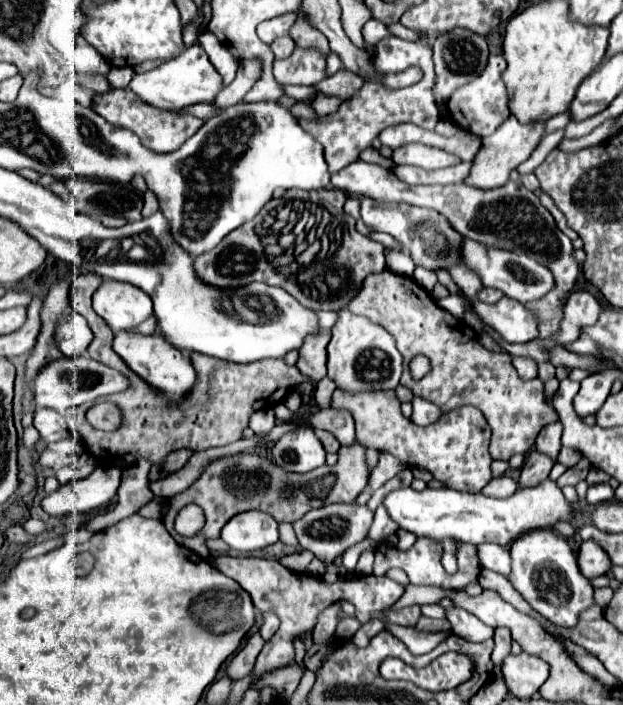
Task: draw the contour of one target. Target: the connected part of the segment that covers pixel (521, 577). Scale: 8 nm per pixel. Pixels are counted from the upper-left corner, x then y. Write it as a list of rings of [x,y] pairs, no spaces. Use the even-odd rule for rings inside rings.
[[[533,530],[521,534],[511,544],[513,572],[509,576],[513,588],[529,602],[529,606],[559,626],[577,626],[579,614],[591,608],[593,602],[593,586],[581,574],[577,566],[577,558],[573,556],[569,544],[555,536],[553,530]]]

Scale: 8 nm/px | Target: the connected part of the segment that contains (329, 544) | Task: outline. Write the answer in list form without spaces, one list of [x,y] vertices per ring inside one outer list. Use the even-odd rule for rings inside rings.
[[[353,502],[353,504],[329,504],[317,510],[309,510],[301,520],[293,522],[293,528],[303,550],[311,550],[319,560],[331,564],[349,546],[367,538],[371,522],[373,522],[373,510]]]

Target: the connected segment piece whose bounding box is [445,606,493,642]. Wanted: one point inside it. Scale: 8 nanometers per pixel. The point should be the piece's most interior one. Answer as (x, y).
(463, 624)

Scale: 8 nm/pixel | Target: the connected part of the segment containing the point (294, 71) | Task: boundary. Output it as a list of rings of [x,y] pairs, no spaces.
[[[295,48],[285,60],[273,62],[273,76],[279,84],[315,86],[327,78],[327,62],[319,50]]]

